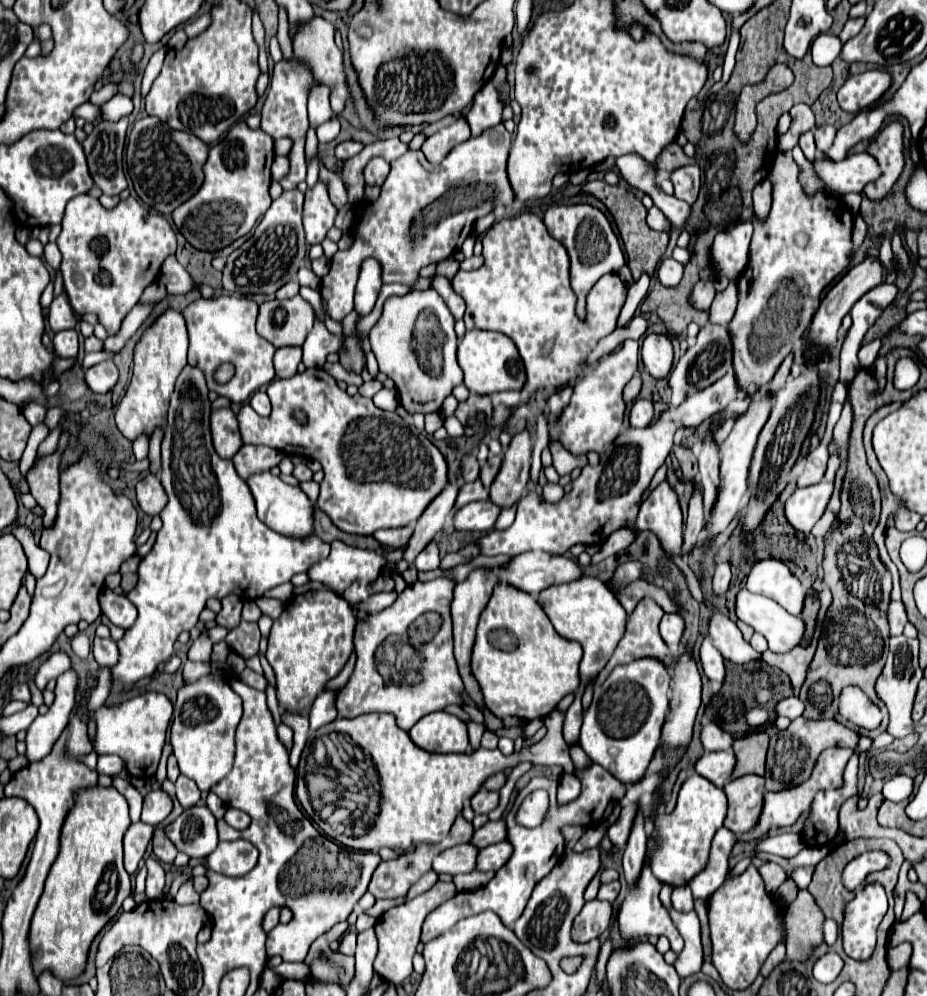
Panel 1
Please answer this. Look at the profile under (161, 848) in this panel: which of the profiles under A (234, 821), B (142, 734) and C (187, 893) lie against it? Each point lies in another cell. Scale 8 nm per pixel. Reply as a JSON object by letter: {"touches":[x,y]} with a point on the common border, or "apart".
{"A":"apart","B":"apart","C":"apart"}

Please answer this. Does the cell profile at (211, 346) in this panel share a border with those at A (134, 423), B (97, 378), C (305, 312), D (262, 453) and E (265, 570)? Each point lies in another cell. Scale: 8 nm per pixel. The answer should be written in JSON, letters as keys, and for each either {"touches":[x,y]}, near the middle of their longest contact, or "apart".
{"A":{"touches":[187,334]},"B":"apart","C":{"touches":[257,331]},"D":"apart","E":{"touches":[202,373]}}

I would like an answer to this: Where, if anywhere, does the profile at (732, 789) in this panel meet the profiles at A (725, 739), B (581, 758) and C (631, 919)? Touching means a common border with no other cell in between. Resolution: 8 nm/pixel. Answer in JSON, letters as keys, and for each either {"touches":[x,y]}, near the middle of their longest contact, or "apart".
{"A":"apart","B":"apart","C":"apart"}

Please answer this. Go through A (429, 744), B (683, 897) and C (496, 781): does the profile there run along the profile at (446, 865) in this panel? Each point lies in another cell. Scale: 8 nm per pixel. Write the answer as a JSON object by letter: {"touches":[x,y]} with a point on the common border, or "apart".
{"A":"apart","B":"apart","C":"apart"}

